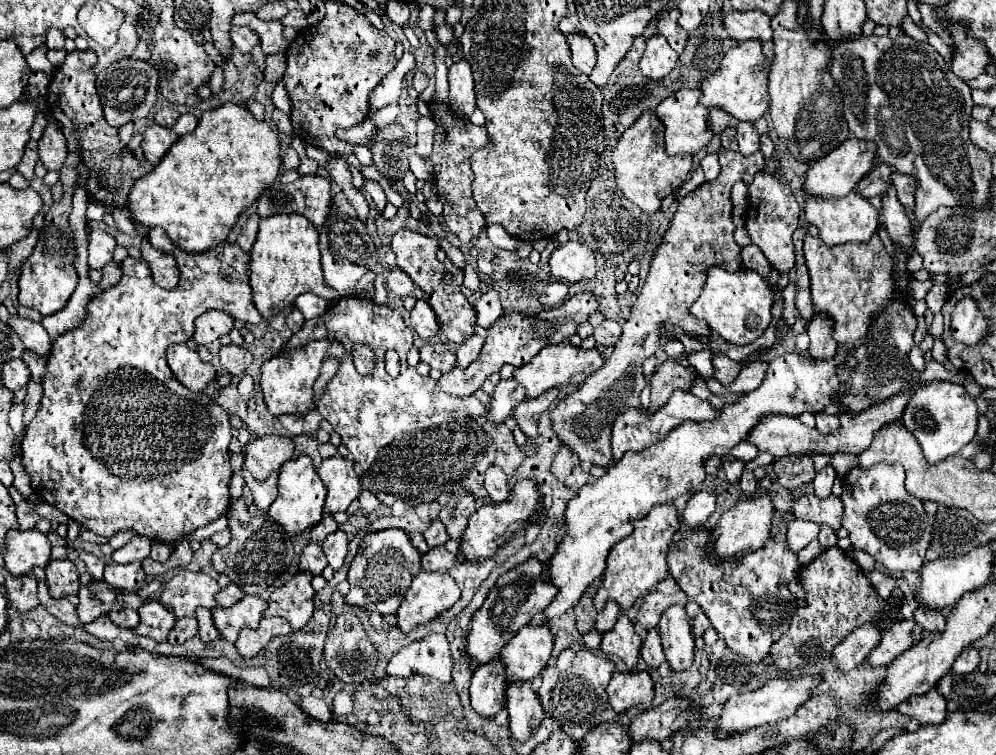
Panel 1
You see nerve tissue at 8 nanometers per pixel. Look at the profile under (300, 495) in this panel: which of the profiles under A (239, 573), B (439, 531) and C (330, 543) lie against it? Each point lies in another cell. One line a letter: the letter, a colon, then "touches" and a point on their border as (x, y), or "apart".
A: touches (284, 527)
B: apart
C: apart

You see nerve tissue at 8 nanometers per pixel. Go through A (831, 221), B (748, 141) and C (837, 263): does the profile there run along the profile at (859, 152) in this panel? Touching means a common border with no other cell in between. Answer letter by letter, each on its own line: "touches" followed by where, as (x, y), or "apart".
A: touches (828, 198)
B: apart
C: apart

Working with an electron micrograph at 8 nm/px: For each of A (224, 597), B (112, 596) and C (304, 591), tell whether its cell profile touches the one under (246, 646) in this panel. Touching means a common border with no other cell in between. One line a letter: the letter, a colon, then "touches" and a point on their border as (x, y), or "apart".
A: apart
B: apart
C: touches (280, 617)

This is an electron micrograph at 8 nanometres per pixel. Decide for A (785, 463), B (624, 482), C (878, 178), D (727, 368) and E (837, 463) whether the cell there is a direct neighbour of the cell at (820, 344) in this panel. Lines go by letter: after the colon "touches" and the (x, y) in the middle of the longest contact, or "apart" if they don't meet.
A: apart
B: touches (823, 358)
C: apart
D: apart
E: apart

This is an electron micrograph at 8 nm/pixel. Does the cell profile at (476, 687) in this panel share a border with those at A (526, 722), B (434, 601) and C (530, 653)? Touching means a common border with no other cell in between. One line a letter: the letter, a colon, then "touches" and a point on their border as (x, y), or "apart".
A: touches (504, 695)
B: apart
C: touches (504, 670)

